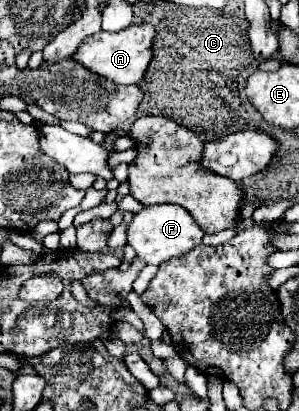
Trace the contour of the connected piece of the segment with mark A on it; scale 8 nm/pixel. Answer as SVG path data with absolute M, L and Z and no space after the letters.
M149 24L129 26L121 32L97 32L81 42L73 58L77 58L77 62L81 62L81 66L85 66L87 70L93 70L93 74L101 74L103 78L109 78L119 84L137 84L141 82L151 60L153 36L155 28Z

